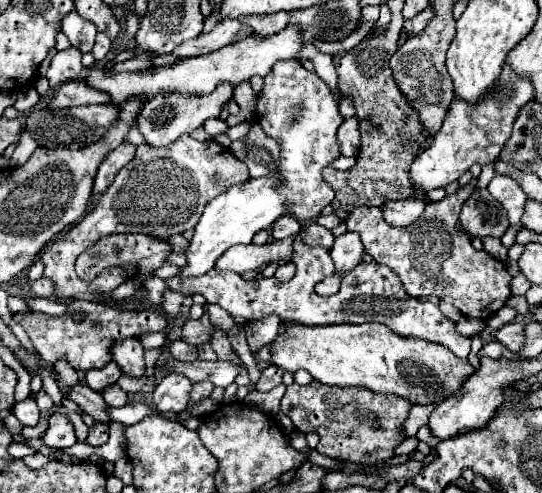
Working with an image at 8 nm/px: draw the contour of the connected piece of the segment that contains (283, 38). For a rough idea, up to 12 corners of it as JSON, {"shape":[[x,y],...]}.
{"shape":[[302,30],[256,34],[206,56],[150,72],[108,74],[86,82],[122,104],[130,96],[212,93],[266,76],[294,60]]}

